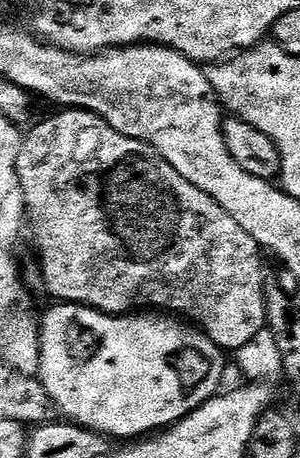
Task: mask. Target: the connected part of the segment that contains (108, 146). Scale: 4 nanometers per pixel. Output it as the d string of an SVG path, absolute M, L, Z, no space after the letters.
M62 108L54 113L58 114L44 119L39 126L31 125L25 131L20 156L16 160L20 188L26 201L26 217L29 225L34 225L34 234L38 237L38 250L42 253L42 278L46 281L47 292L54 300L62 304L90 306L94 310L115 316L142 312L147 308L153 308L158 312L173 312L178 316L190 314L189 321L203 334L207 334L224 352L240 350L257 333L265 331L267 327L262 295L263 255L256 240L252 240L252 236L248 236L248 232L244 232L244 228L240 228L240 224L236 224L236 220L232 220L232 216L228 216L228 212L224 212L224 208L220 208L220 204L216 204L216 200L208 196L208 192L200 192L196 184L188 184L188 180L184 180L184 176L180 176L180 172L176 172L176 168L168 164L168 160L160 157L145 142L132 140L116 132L116 128L109 126L101 116L91 114L88 110Z

